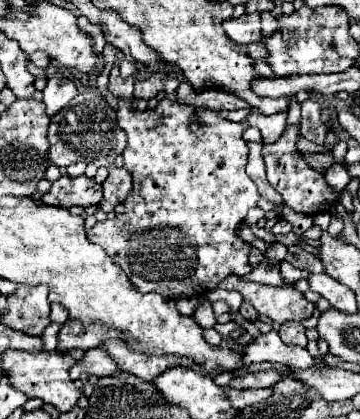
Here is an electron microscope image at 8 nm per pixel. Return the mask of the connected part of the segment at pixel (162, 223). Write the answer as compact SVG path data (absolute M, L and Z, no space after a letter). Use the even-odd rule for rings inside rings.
M116 51L116 61L110 71L110 83L108 89L114 97L118 97L118 125L126 131L128 143L122 151L122 157L126 159L124 167L128 167L134 187L126 197L126 211L114 215L114 219L98 221L86 235L92 243L98 243L112 261L128 275L128 279L138 287L140 293L160 293L168 299L178 297L196 297L202 293L208 293L216 289L216 285L226 275L248 275L252 271L248 263L248 253L252 249L250 243L242 241L236 235L236 229L244 221L250 207L256 207L260 195L254 185L254 181L246 175L244 167L248 161L248 147L242 139L242 133L246 127L256 125L260 130L263 144L276 142L288 119L288 111L280 111L274 115L260 115L250 113L242 123L232 123L216 115L212 109L194 109L186 107L182 103L172 103L168 99L162 99L156 109L136 113L130 109L130 105L124 103L124 99L132 97L134 81L122 81L118 67L124 59L124 53ZM198 113L200 117L200 129L194 133L190 131L190 115Z

